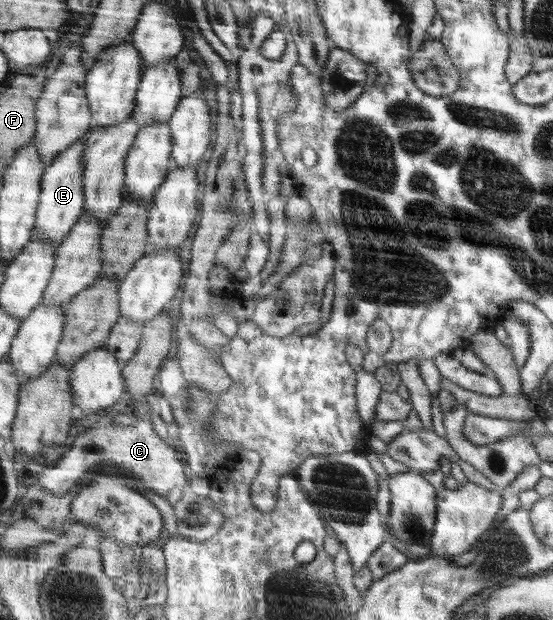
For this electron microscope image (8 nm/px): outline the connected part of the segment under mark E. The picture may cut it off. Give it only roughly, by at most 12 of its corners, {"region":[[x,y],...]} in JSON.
{"region":[[85,137],[43,177],[33,236],[59,247],[84,212]]}

